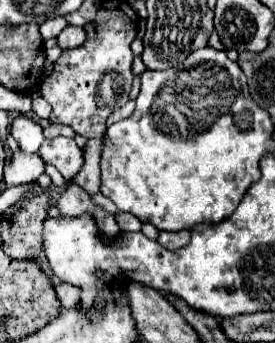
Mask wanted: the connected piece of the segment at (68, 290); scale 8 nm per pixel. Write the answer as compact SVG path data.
M62 282L56 286L56 294L58 294L58 300L64 308L74 308L78 302L80 302L80 290L78 286L72 286L68 282Z

